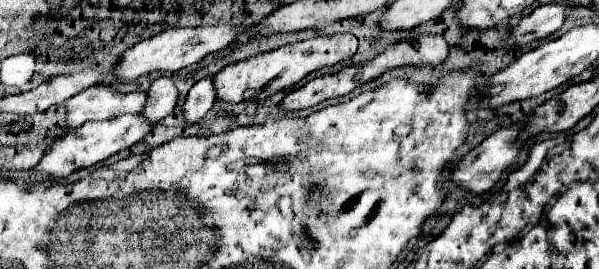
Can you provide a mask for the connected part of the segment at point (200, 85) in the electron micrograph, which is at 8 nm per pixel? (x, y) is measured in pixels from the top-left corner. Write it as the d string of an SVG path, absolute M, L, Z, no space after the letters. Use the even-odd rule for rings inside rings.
M203 78L193 88L189 90L185 104L183 104L183 118L189 124L199 122L209 108L215 104L215 88L213 88L213 78Z

